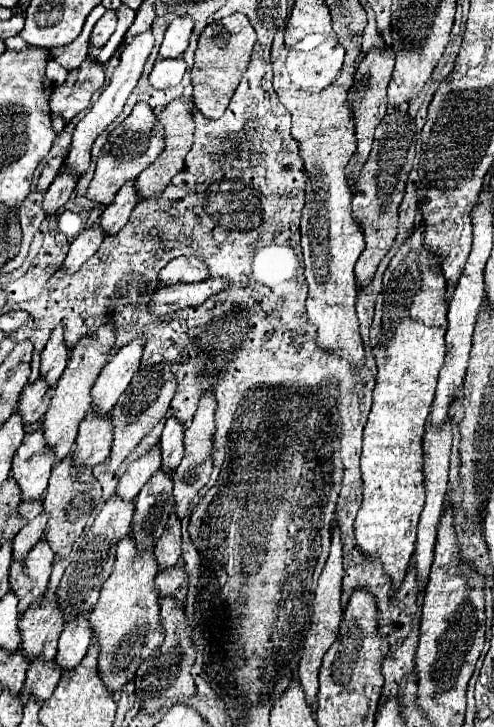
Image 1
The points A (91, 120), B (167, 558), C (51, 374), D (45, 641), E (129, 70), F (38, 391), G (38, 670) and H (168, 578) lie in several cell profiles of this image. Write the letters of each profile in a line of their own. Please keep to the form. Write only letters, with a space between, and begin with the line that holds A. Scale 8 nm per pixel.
A E
B
C
D
F
G
H

